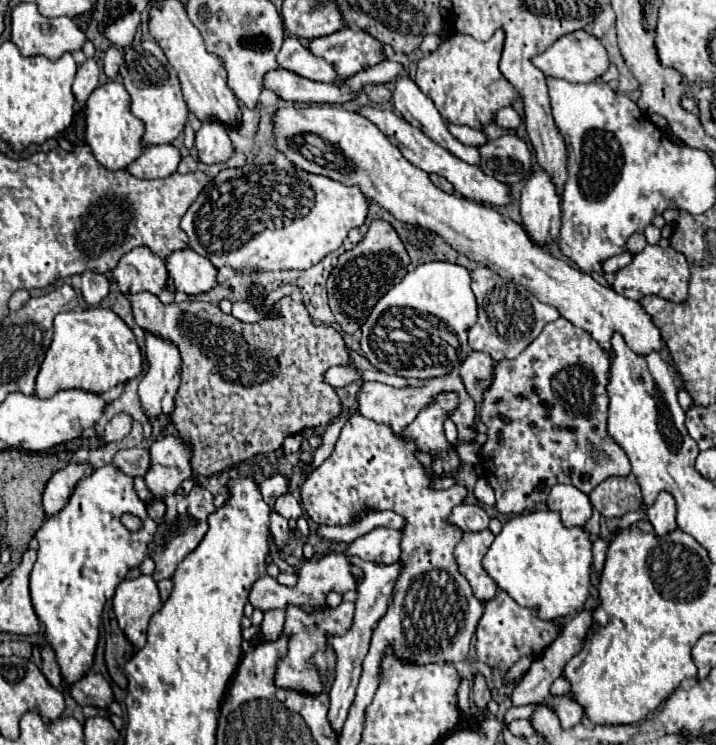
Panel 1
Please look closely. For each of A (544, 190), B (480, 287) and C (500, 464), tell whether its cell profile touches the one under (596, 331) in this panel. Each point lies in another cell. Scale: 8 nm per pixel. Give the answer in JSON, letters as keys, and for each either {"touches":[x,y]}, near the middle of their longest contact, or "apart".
{"A":{"touches":[528,236]},"B":{"touches":[522,286]},"C":{"touches":[588,334]}}

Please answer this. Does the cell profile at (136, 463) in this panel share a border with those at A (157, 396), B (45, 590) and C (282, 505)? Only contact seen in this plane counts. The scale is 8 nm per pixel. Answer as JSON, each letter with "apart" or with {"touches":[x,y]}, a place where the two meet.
{"A":"apart","B":{"touches":[121,470]},"C":"apart"}

